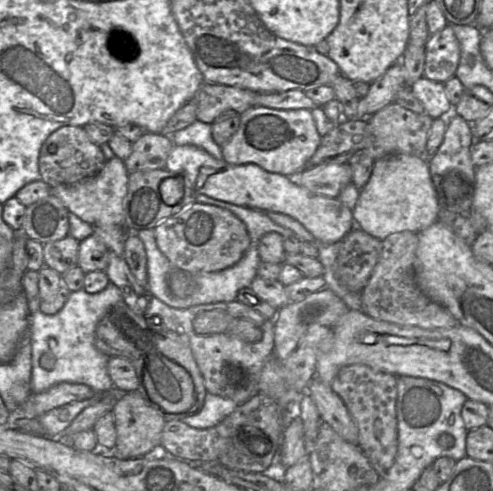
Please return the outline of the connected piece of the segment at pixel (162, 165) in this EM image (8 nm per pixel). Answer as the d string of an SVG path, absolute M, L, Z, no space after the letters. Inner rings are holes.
M144 133L132 143L131 153L124 160L125 166L129 173L165 169L173 147L171 136Z

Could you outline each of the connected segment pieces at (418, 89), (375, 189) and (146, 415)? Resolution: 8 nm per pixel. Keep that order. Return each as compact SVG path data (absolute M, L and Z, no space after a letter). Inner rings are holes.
M421 77L408 86L432 119L447 118L453 112L455 106L448 100L444 83Z
M402 153L376 159L352 214L354 225L381 241L393 233L416 233L431 226L439 218L439 202L427 161Z
M139 392L122 394L113 406L112 414L116 430L115 457L132 459L159 452L166 420L145 401Z

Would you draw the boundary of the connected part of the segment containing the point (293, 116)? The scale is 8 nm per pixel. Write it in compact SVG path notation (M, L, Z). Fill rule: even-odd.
M254 106L241 114L240 125L232 137L223 145L223 160L232 165L256 164L262 169L297 178L307 167L320 144L319 135L311 110L274 109Z

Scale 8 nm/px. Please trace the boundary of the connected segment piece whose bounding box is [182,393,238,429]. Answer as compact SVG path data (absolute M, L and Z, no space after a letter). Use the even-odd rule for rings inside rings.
M207 393L202 409L185 417L182 422L197 429L207 429L220 423L231 414L238 404L231 399Z

